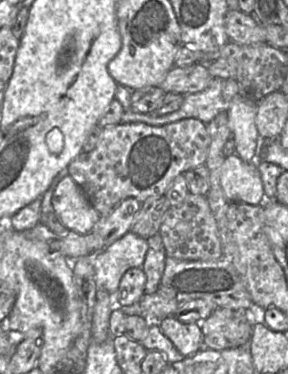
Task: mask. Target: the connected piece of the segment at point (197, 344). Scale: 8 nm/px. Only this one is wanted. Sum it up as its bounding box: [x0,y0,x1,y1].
[159,316,204,358]

